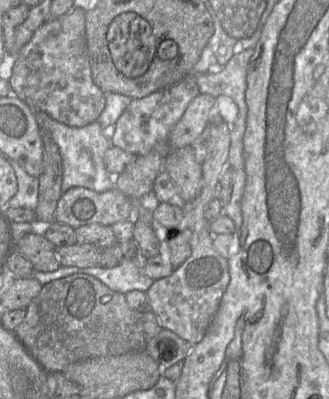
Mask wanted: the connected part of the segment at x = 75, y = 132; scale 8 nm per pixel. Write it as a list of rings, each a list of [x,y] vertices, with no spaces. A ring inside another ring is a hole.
[[[34,111],[34,116],[41,131],[48,132],[59,149],[62,160],[62,194],[72,187],[85,187],[96,192],[115,188],[115,176],[108,172],[104,159],[112,145],[98,122],[84,127],[70,127],[54,121],[45,113]]]

